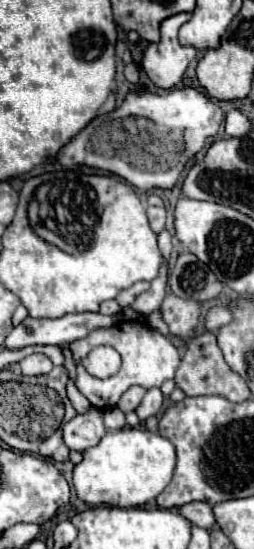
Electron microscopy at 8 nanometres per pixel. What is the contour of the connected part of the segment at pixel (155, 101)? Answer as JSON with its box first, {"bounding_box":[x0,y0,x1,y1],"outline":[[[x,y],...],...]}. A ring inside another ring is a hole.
{"bounding_box":[58,88,224,190],"outline":[[[174,88],[166,94],[150,94],[150,92],[136,92],[128,94],[120,108],[94,118],[80,134],[76,134],[60,152],[58,162],[68,168],[72,164],[86,164],[90,168],[108,170],[112,174],[122,176],[132,186],[140,190],[152,188],[174,188],[180,182],[180,174],[184,172],[186,164],[196,158],[196,154],[206,146],[206,140],[218,134],[218,128],[224,120],[220,106],[198,92],[196,88]]]}

